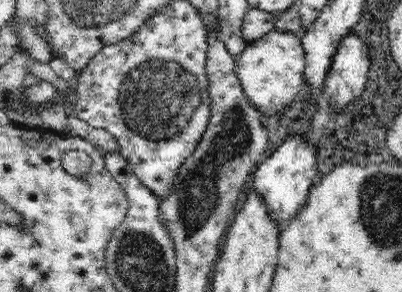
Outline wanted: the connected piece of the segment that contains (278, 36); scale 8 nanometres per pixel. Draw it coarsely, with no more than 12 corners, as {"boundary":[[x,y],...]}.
{"boundary":[[274,28],[249,41],[235,72],[268,118],[305,83],[300,34]]}

